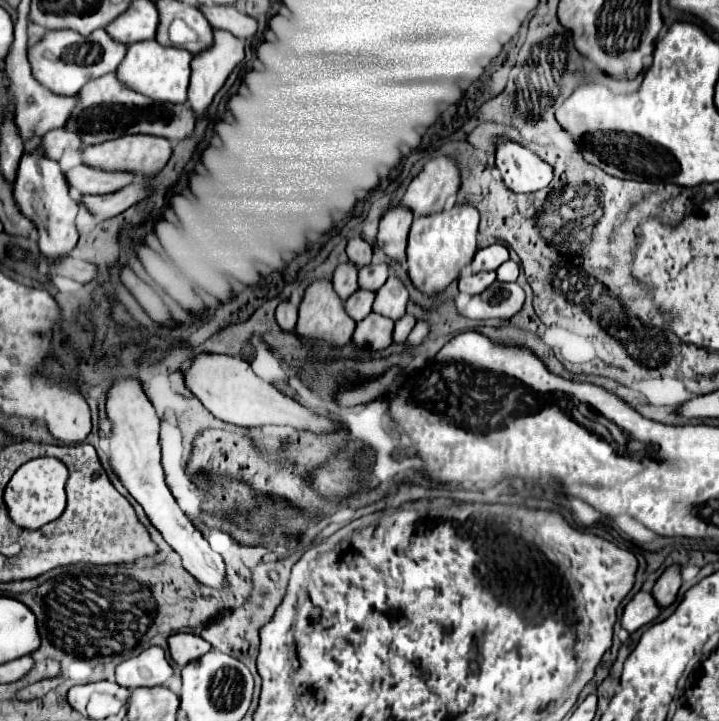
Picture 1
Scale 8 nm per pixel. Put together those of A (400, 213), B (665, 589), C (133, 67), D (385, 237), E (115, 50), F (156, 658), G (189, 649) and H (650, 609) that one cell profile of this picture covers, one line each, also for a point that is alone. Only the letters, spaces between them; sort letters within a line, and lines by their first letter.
A D
B
C
E
F
G
H

